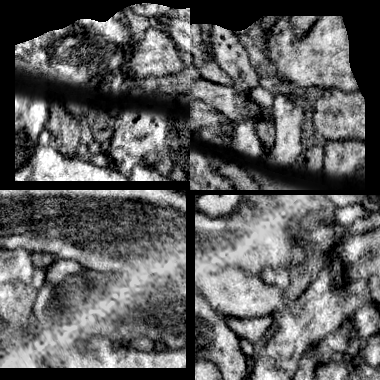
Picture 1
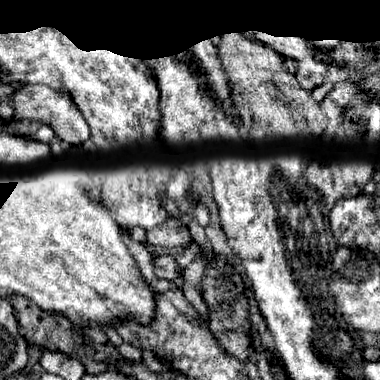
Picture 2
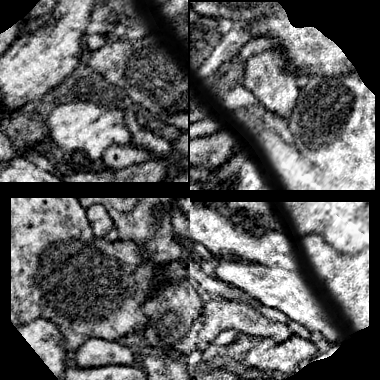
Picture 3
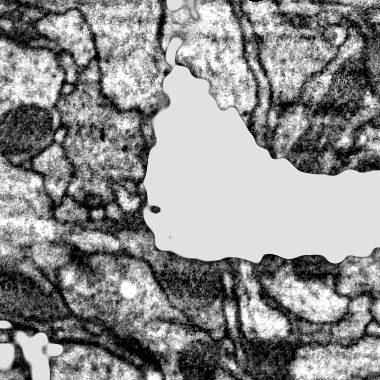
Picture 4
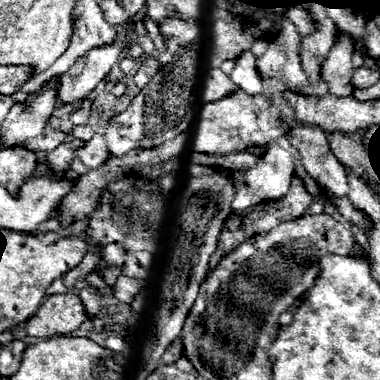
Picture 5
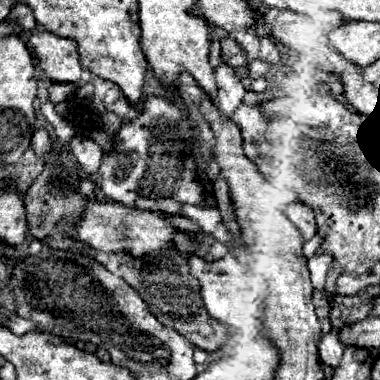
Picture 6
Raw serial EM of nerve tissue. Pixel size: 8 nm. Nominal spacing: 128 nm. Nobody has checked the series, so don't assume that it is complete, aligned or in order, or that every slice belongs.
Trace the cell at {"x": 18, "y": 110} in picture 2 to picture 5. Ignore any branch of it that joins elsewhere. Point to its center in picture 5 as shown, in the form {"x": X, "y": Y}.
{"x": 62, "y": 313}

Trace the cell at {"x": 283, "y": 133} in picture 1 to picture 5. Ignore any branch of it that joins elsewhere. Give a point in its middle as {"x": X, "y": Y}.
{"x": 89, "y": 27}

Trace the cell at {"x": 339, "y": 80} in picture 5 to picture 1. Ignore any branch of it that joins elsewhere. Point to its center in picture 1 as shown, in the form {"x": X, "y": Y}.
{"x": 376, "y": 349}

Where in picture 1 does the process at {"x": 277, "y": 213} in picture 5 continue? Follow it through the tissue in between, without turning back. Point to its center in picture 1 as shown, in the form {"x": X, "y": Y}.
{"x": 253, "y": 329}

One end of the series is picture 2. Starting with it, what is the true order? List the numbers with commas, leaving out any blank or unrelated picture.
2, 4, 3, 6, 5, 1

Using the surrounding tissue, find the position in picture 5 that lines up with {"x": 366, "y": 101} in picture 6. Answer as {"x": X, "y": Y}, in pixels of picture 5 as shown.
{"x": 142, "y": 20}

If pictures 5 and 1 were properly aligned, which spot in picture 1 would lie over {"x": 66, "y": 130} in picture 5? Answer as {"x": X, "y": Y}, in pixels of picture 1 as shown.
{"x": 197, "y": 109}

